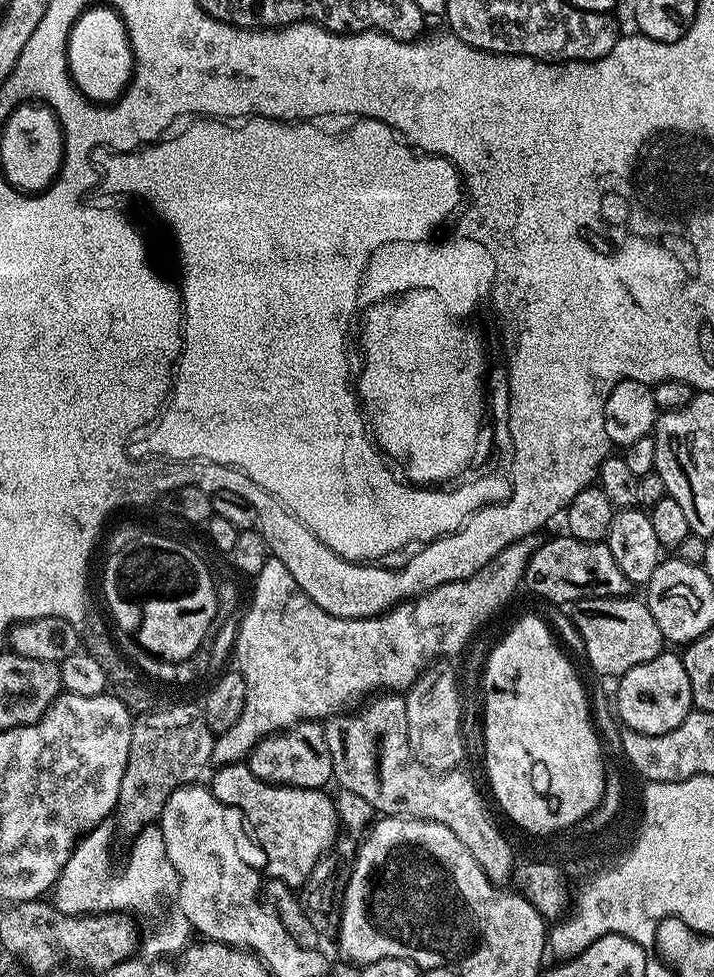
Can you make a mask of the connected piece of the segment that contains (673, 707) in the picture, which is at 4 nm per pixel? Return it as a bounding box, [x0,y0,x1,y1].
[614,651,694,735]

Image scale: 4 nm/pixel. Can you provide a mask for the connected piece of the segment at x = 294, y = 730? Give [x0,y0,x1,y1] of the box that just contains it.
[246,722,334,790]

